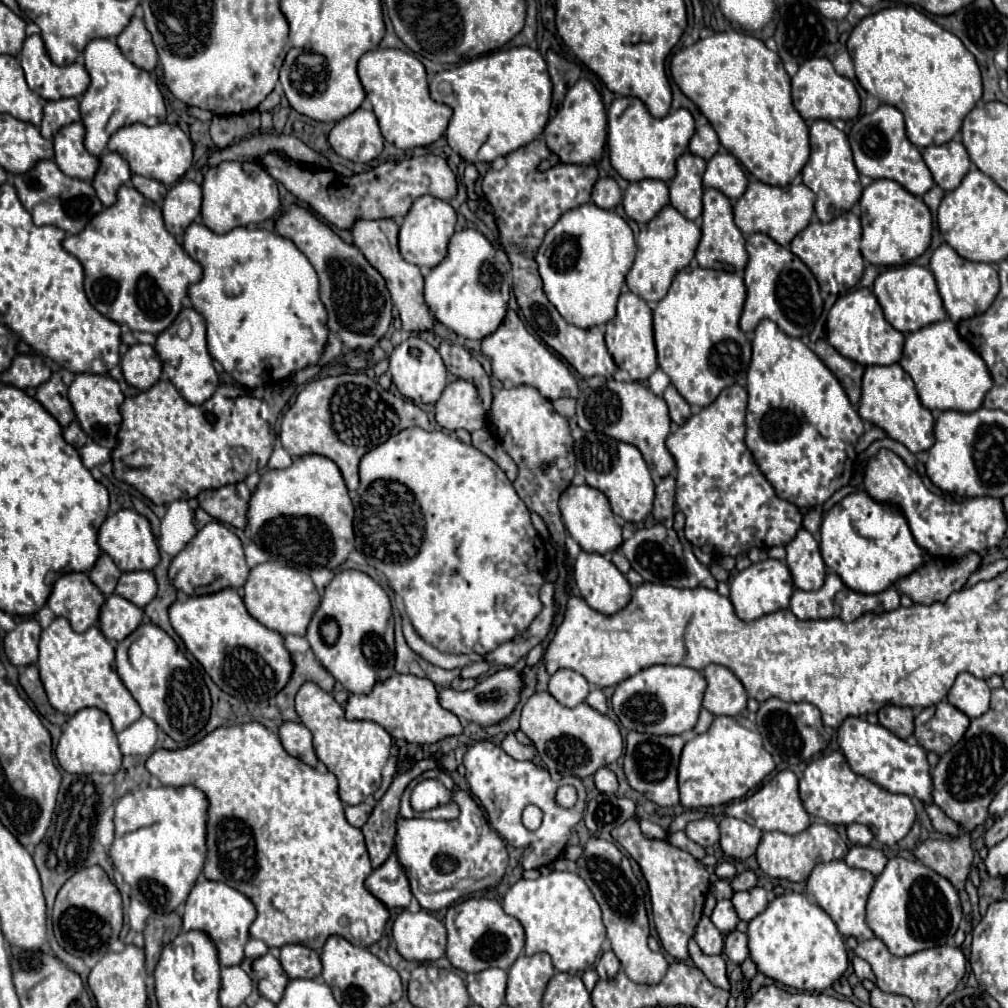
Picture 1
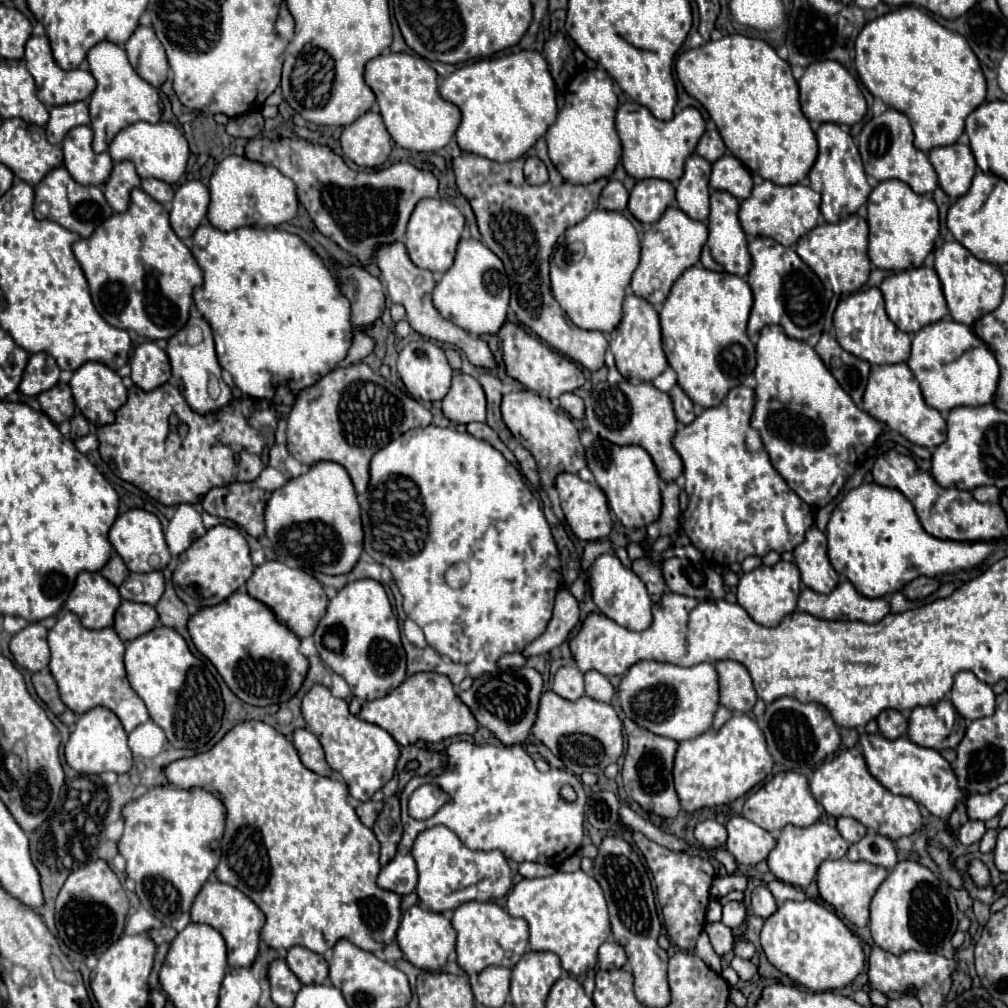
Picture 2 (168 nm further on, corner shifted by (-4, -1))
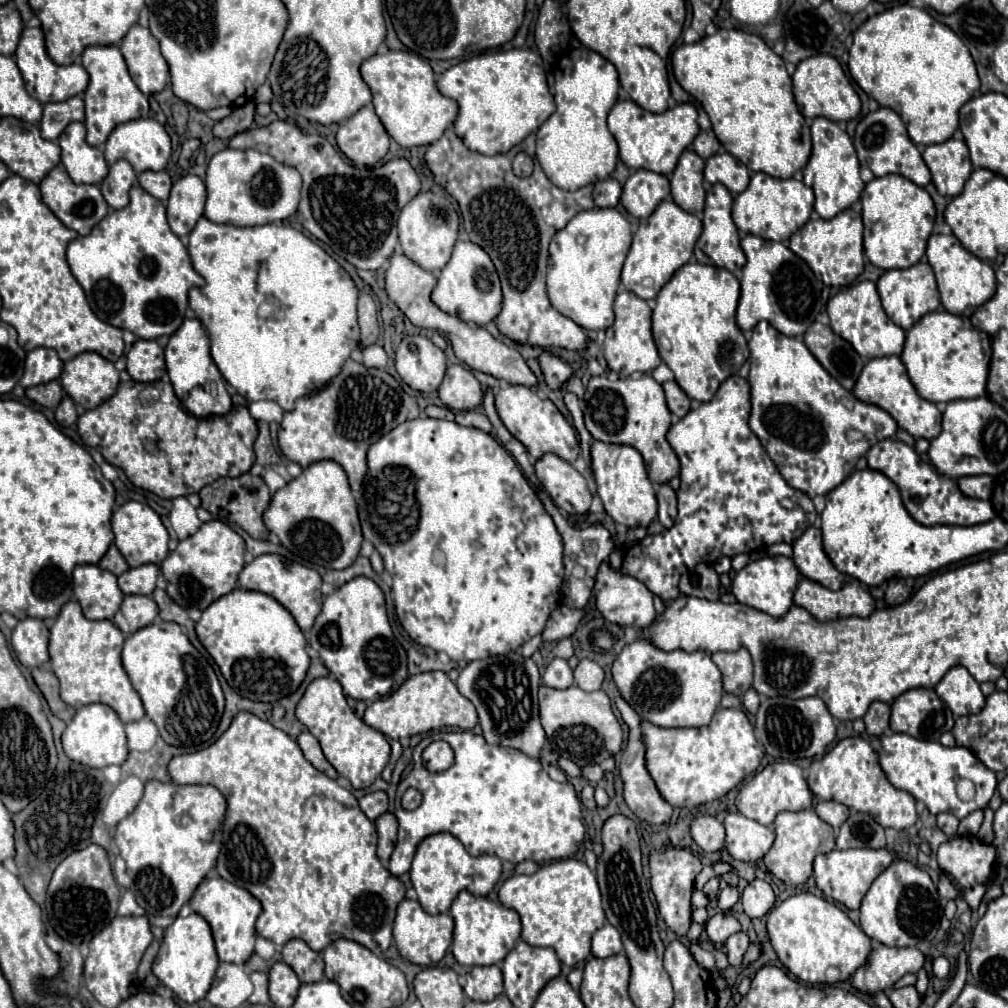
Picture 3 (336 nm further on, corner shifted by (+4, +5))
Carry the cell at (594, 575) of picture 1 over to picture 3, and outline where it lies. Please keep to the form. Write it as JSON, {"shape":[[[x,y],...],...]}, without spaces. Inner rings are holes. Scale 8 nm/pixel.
{"shape":[[[603,562],[599,572],[597,572],[593,594],[595,594],[595,600],[597,600],[597,610],[609,622],[615,622],[621,628],[643,630],[657,618],[657,612],[655,612],[655,606],[653,606],[653,592],[643,582],[613,570],[607,562]]]}

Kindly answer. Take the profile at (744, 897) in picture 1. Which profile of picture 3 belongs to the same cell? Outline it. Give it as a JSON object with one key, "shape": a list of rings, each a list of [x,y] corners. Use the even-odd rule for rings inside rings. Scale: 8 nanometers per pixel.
{"shape":[[[753,880],[747,884],[747,888],[743,890],[741,896],[745,914],[749,918],[761,918],[765,914],[769,914],[769,910],[775,904],[775,894],[771,884],[767,884],[765,880]]]}

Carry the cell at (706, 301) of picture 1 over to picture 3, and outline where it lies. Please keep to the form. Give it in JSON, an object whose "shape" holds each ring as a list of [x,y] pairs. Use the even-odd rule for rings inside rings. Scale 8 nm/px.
{"shape":[[[687,262],[663,286],[653,310],[653,338],[661,360],[673,370],[683,392],[699,402],[709,402],[723,380],[737,374],[749,358],[743,332],[735,324],[739,280],[725,268]]]}

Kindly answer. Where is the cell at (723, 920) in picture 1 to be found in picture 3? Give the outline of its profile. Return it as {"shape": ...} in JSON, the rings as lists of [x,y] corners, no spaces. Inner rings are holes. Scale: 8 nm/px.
{"shape":[[[727,886],[727,888],[723,888],[723,890],[719,892],[719,908],[721,908],[723,912],[731,910],[731,906],[733,906],[737,900],[739,900],[739,892],[737,892],[735,886]]]}

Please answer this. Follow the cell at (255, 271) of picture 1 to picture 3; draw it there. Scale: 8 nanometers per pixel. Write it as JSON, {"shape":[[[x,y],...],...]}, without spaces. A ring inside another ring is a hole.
{"shape":[[[199,218],[187,248],[193,268],[207,282],[205,286],[189,291],[189,307],[209,334],[211,356],[219,372],[243,398],[249,402],[275,400],[289,412],[297,398],[317,392],[339,374],[339,368],[343,368],[345,360],[359,344],[359,290],[339,262],[335,262],[319,244],[289,227],[288,222],[239,228]]]}

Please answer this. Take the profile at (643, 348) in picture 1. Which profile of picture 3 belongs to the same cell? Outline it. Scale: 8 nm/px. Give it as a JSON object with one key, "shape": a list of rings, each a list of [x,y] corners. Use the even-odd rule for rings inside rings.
{"shape":[[[619,292],[614,301],[613,326],[606,330],[603,352],[609,370],[621,372],[621,374],[633,374],[633,372],[651,372],[661,364],[653,334],[651,334],[651,308],[647,302],[633,292]]]}

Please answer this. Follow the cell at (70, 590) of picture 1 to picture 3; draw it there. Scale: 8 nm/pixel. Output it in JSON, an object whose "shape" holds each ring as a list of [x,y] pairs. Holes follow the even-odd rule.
{"shape":[[[85,564],[75,568],[73,592],[83,608],[83,614],[89,620],[113,618],[123,600],[117,576],[95,564]]]}

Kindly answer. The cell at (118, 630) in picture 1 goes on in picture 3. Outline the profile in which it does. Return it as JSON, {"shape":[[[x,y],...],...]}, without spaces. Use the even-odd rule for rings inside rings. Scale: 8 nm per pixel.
{"shape":[[[125,596],[113,622],[123,634],[133,634],[155,622],[159,616],[159,606],[151,596]]]}

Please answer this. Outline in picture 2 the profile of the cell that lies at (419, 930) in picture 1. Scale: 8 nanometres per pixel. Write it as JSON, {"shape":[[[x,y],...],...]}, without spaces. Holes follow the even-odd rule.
{"shape":[[[411,906],[401,920],[399,932],[397,932],[397,944],[403,950],[403,956],[417,968],[423,970],[439,970],[445,966],[449,952],[455,948],[455,930],[451,926],[451,920],[443,914],[431,912],[427,908]]]}

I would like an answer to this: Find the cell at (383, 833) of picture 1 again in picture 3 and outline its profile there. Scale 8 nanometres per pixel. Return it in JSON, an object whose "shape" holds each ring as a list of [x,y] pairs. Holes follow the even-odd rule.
{"shape":[[[387,812],[387,814],[379,816],[379,820],[375,824],[377,824],[377,832],[379,832],[377,856],[383,864],[387,864],[393,854],[395,842],[397,842],[397,818],[391,812]]]}

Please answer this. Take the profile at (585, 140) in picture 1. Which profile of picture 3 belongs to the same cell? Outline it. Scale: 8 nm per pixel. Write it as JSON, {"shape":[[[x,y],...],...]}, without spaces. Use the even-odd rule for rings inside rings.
{"shape":[[[579,46],[575,48],[575,52],[571,52],[571,56],[567,56],[567,60],[559,60],[555,72],[553,96],[557,110],[537,130],[537,160],[543,172],[547,172],[547,178],[555,186],[569,192],[605,180],[617,166],[617,142],[607,128],[607,114],[619,96],[619,78],[615,66],[595,50]]]}

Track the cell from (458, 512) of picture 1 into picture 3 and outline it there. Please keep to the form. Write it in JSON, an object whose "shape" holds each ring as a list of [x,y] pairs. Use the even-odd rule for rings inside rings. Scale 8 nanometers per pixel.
{"shape":[[[427,416],[409,420],[393,428],[387,436],[375,442],[367,452],[369,472],[363,480],[363,496],[359,500],[359,520],[363,526],[363,536],[377,548],[385,562],[385,570],[393,578],[393,598],[395,612],[405,628],[405,632],[421,646],[435,652],[445,652],[453,662],[471,662],[489,656],[499,656],[521,648],[535,634],[541,634],[551,612],[561,602],[561,582],[563,582],[563,540],[553,524],[553,518],[545,512],[543,502],[523,476],[519,464],[513,456],[487,432],[479,428],[467,428],[449,420],[433,420]]]}

